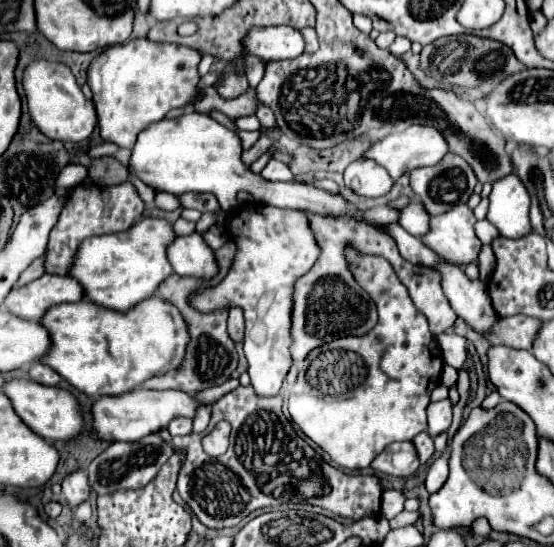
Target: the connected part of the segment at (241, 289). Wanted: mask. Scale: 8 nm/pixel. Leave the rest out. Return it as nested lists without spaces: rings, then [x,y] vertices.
[[[239,206],[227,214],[227,232],[231,240],[237,246],[235,258],[231,262],[231,268],[227,276],[217,284],[209,286],[201,292],[191,292],[191,304],[197,312],[209,314],[215,310],[229,310],[229,308],[241,308],[245,316],[245,358],[249,362],[249,376],[251,386],[259,396],[275,396],[293,364],[289,344],[291,344],[291,304],[293,304],[293,292],[295,292],[295,280],[311,270],[315,260],[319,258],[319,246],[311,232],[311,224],[305,216],[305,212],[295,210],[281,210],[275,206]]]

